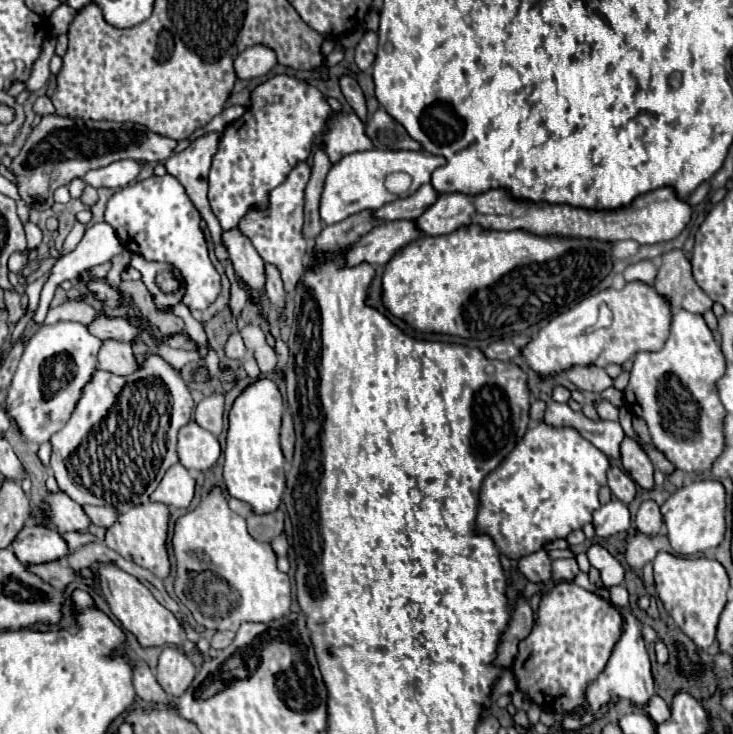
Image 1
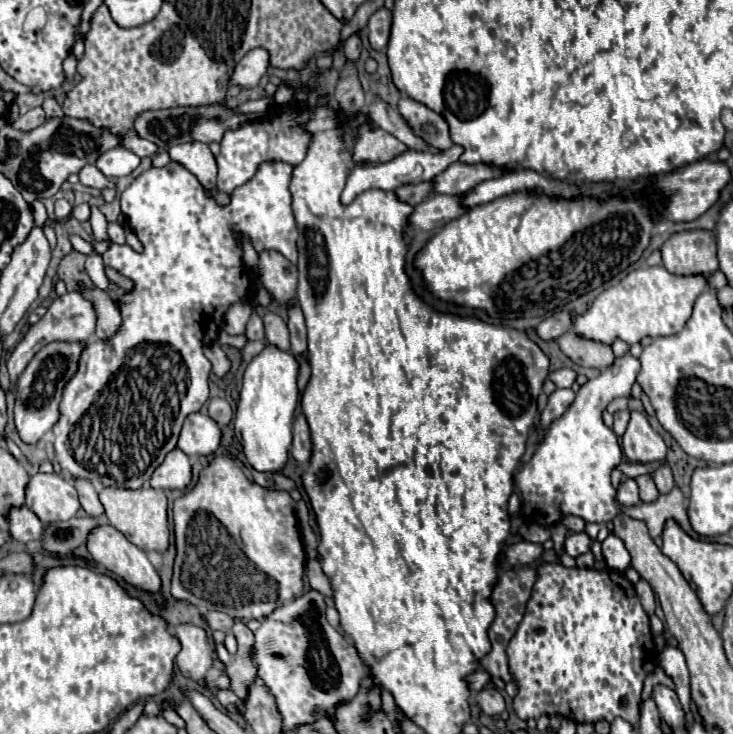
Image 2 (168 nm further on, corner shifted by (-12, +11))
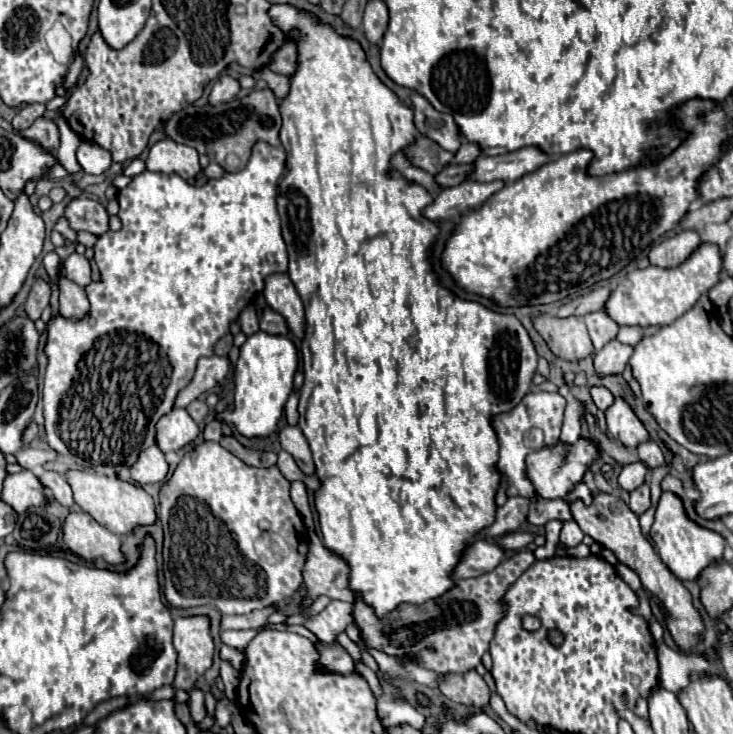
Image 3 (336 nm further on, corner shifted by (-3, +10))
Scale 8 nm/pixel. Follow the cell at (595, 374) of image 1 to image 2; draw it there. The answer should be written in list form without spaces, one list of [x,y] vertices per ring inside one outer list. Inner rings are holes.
[[[566,331],[556,341],[558,341],[562,353],[580,367],[604,369],[604,367],[612,365],[612,361],[614,361],[614,353],[612,353],[610,345],[592,341],[592,339],[584,339],[574,331]]]

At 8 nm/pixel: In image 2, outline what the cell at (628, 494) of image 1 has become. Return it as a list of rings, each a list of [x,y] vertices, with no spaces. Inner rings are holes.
[[[640,475],[640,477],[636,477],[636,481],[638,481],[638,487],[640,487],[640,499],[644,503],[652,503],[652,501],[658,499],[660,493],[658,493],[654,479],[650,475]]]

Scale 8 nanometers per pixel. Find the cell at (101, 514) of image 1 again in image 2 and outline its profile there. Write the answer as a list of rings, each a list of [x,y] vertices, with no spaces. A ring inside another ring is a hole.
[[[70,479],[72,485],[78,491],[78,501],[82,505],[82,509],[90,515],[90,517],[98,517],[104,513],[104,507],[100,505],[100,499],[96,497],[96,489],[88,479]]]

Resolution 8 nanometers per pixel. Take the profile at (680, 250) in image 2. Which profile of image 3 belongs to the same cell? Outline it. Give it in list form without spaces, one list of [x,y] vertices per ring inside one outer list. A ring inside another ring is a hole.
[[[683,230],[653,246],[649,252],[649,262],[659,268],[675,268],[683,264],[701,244],[703,240],[695,230]]]

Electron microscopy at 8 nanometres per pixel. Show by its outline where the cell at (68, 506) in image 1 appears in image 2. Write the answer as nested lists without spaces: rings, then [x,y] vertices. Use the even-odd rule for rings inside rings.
[[[36,473],[30,477],[26,505],[40,521],[68,521],[80,509],[72,483],[54,473]]]

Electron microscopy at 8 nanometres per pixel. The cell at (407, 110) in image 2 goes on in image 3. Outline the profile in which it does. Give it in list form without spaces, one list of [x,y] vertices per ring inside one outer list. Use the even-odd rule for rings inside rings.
[[[411,94],[409,106],[413,108],[413,124],[421,136],[435,140],[447,152],[457,152],[463,138],[451,114],[437,112],[421,94]]]

